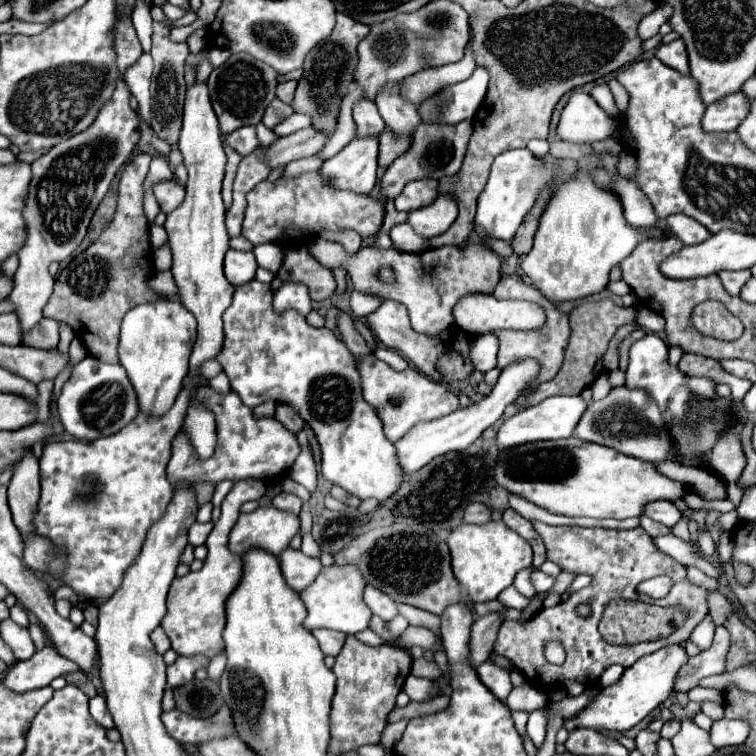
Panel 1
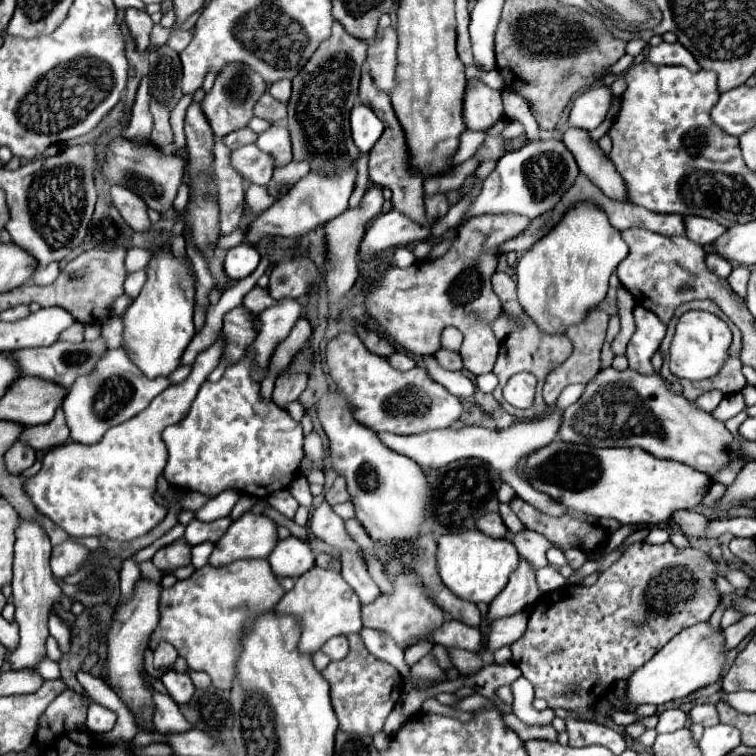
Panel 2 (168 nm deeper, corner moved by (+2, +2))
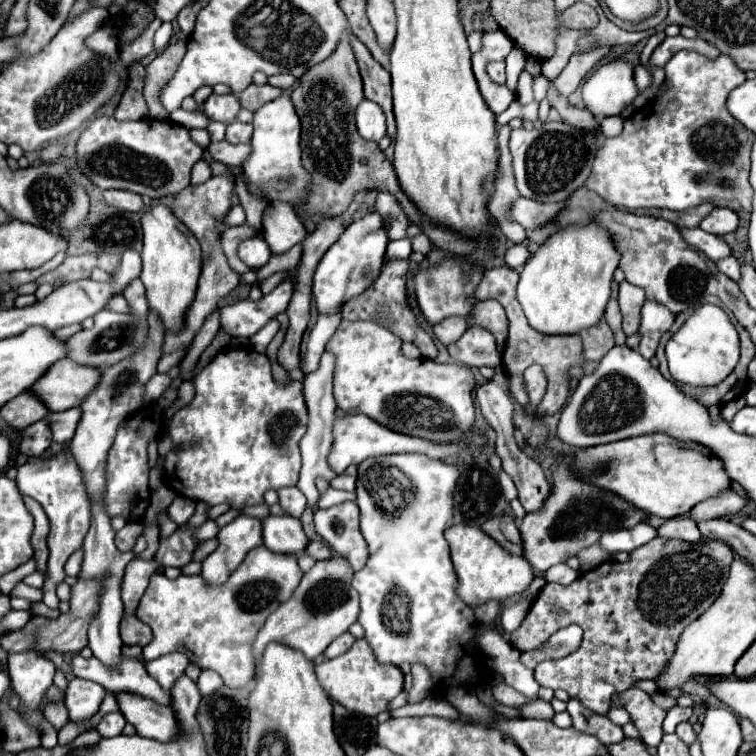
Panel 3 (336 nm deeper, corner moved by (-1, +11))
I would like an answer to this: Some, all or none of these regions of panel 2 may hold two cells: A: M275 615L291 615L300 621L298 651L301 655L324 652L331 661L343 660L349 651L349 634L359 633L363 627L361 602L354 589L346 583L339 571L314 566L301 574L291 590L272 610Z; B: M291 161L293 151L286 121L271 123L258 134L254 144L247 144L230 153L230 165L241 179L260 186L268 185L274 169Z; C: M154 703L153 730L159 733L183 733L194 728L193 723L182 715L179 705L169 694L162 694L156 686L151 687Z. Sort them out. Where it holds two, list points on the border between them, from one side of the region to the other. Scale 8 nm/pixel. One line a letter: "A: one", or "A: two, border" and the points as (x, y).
A: two, border (346, 636), (340, 634), (330, 637), (323, 644), (321, 650)
B: two, border (255, 143), (260, 150), (272, 158), (272, 164), (275, 168)
C: one

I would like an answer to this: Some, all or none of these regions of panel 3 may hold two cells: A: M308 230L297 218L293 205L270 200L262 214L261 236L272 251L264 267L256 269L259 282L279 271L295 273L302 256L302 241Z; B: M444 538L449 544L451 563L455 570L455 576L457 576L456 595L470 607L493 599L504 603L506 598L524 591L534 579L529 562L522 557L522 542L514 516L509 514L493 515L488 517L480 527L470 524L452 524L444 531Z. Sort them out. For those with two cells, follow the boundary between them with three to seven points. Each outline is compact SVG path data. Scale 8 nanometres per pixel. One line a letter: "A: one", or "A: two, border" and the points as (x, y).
A: two, border (301, 244), (295, 244), (284, 252), (272, 254)
B: two, border (480, 526), (499, 544), (510, 552), (521, 556)

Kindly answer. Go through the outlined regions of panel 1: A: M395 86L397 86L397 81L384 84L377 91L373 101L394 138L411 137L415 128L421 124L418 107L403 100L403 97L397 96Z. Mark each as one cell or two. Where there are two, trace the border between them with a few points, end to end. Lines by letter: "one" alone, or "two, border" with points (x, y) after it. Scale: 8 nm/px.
A: one

